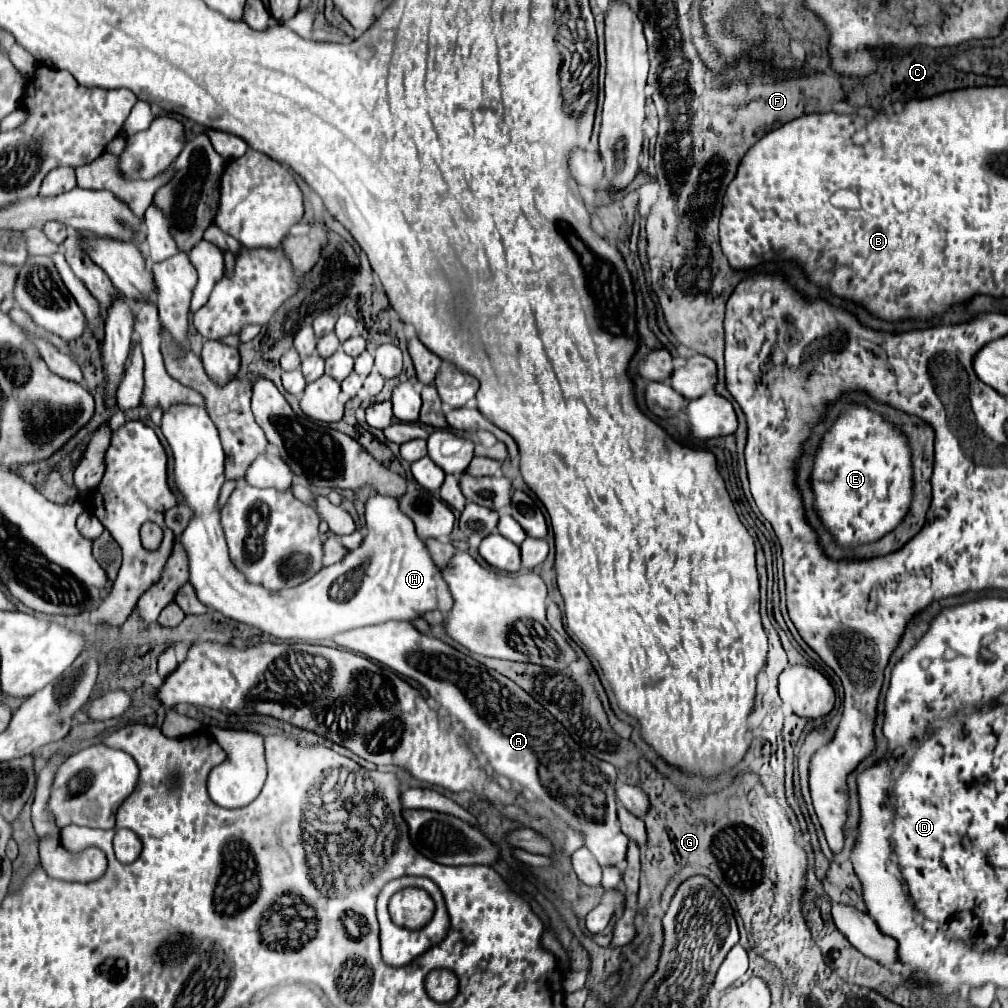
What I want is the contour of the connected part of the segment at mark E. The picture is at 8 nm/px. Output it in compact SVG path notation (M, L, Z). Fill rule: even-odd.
M850 405L824 435L814 461L816 511L838 545L854 547L890 533L912 501L912 463L906 437L878 413Z

